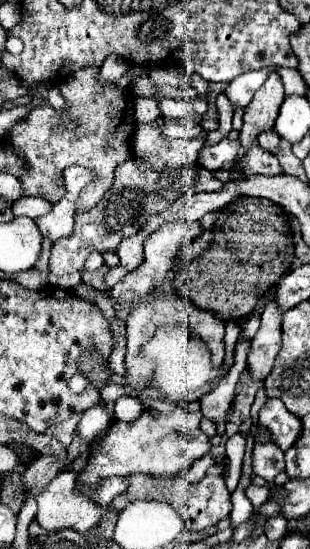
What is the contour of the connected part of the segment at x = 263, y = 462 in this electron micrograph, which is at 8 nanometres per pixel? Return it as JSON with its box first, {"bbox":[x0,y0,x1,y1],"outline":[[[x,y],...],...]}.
{"bbox":[251,444,284,482],"outline":[[[276,444],[254,446],[251,459],[254,474],[268,482],[272,482],[280,472],[284,472],[284,452]]]}

